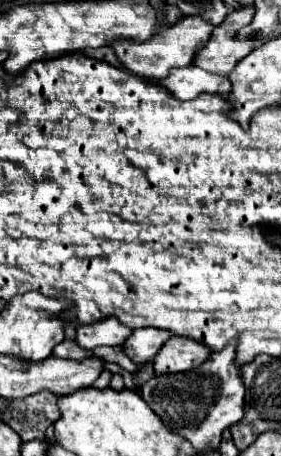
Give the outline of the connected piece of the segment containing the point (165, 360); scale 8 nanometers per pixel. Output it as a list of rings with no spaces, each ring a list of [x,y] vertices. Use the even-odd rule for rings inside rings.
[[[171,336],[159,354],[153,360],[155,372],[185,372],[195,366],[201,366],[209,358],[211,350],[203,346],[203,342],[191,342],[191,338],[175,338]]]

